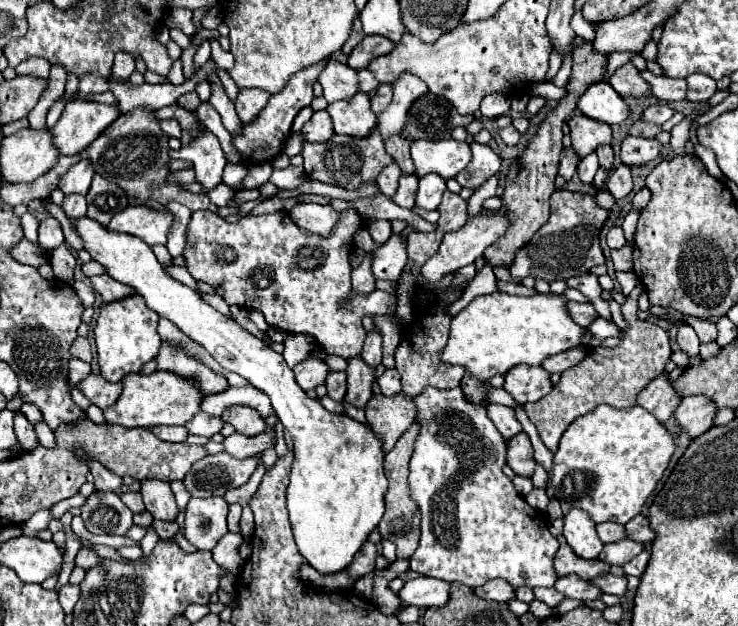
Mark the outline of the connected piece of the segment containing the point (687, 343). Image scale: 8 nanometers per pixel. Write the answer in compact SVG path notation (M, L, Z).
M680 325L680 329L678 329L678 345L686 355L690 355L690 357L698 355L700 339L698 339L696 331L690 325Z

